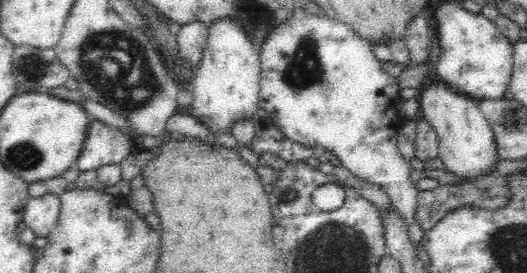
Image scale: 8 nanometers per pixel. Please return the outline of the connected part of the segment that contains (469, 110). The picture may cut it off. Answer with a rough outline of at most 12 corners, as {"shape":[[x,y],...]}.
{"shape":[[439,81],[419,113],[443,169],[474,180],[496,159],[478,100]]}

